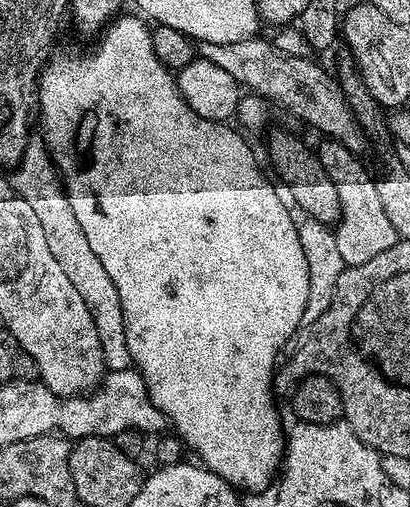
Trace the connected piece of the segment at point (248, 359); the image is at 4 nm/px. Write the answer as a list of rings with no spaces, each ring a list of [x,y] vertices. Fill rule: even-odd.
[[[133,16],[115,17],[95,40],[99,41],[94,45],[94,54],[55,52],[43,64],[42,71],[38,74],[36,106],[37,120],[42,120],[40,137],[55,170],[60,174],[66,198],[72,207],[72,215],[76,215],[76,223],[80,223],[84,239],[88,239],[88,244],[92,246],[96,259],[100,259],[104,271],[108,271],[108,279],[112,279],[116,295],[120,295],[120,307],[124,311],[124,335],[128,335],[130,359],[142,374],[152,403],[156,403],[172,429],[174,425],[173,432],[182,438],[185,448],[189,452],[191,449],[198,453],[197,460],[205,468],[220,475],[220,479],[224,479],[238,491],[269,489],[279,476],[286,451],[282,417],[274,406],[278,352],[289,343],[290,336],[299,331],[304,307],[308,303],[308,264],[300,245],[298,225],[286,210],[287,202],[283,194],[277,188],[266,189],[266,177],[258,170],[258,161],[254,158],[249,143],[241,137],[243,134],[237,128],[229,129],[229,124],[204,119],[196,115],[192,107],[188,107],[184,95],[178,89],[175,74],[156,55],[151,26],[141,16]]]

